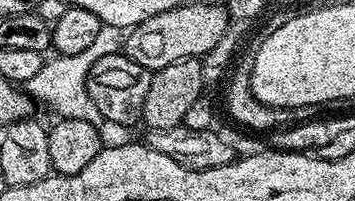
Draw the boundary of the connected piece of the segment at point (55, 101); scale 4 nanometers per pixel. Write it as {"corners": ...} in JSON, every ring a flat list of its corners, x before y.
{"corners":[[102,25,96,40,89,47,84,47,84,51,76,55,54,55,47,59,44,67,40,67,40,72,33,79,28,79,28,83,24,86,25,92,29,93,35,102,42,104,43,101,52,112,58,113,54,115,59,118,84,119,84,123,101,126,103,119,100,111,88,95,88,71,92,69,92,63,96,63,96,59,104,59,104,55,119,52,123,45,123,29]]}

